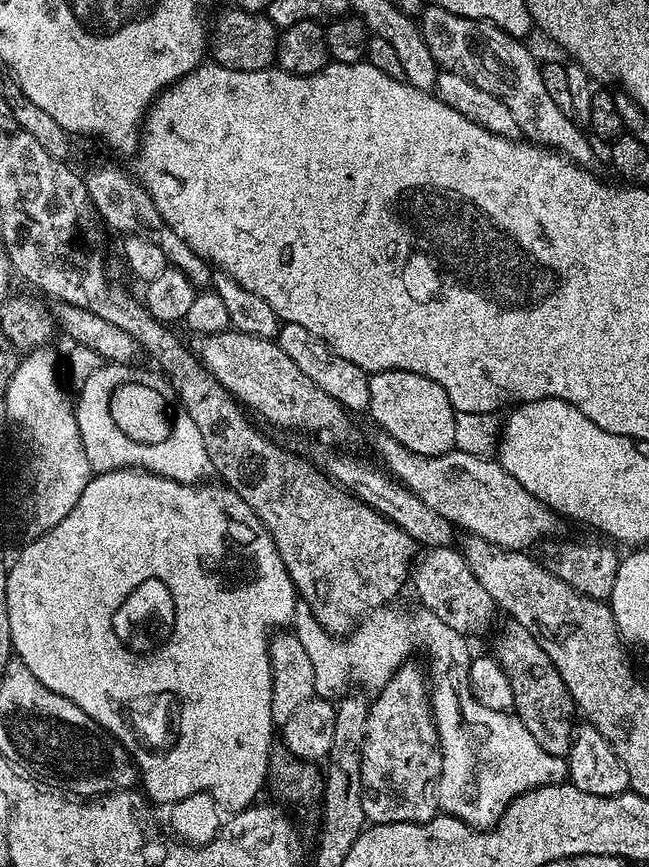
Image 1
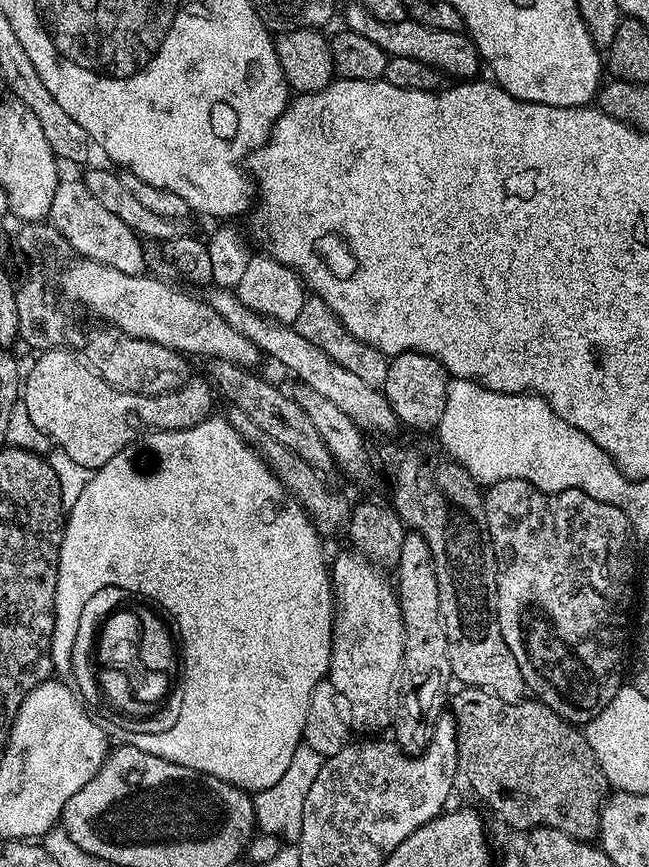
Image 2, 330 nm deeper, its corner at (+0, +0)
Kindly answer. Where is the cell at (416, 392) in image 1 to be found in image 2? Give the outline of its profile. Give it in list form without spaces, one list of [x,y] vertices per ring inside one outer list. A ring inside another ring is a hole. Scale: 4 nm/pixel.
[[[403,352],[389,359],[382,391],[405,429],[417,428],[420,432],[428,432],[431,428],[433,431],[440,427],[449,383],[448,371],[434,357],[421,352]]]

